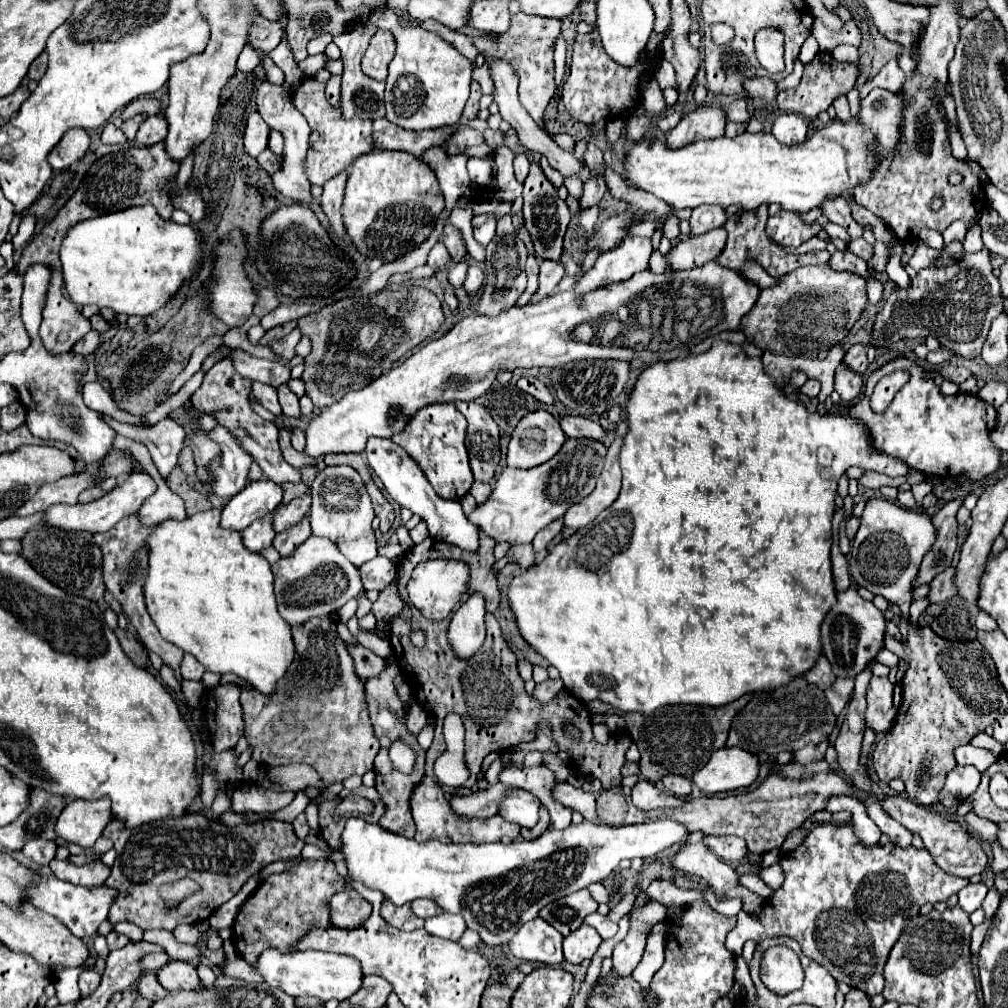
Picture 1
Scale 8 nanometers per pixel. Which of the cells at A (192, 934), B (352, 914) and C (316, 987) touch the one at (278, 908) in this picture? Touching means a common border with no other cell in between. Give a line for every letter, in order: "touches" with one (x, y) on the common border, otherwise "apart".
A: apart
B: touches (330, 901)
C: touches (270, 948)

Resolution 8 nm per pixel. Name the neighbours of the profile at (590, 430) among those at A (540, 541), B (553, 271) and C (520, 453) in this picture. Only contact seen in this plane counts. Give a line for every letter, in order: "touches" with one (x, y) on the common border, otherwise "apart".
A: apart
B: apart
C: touches (563, 430)

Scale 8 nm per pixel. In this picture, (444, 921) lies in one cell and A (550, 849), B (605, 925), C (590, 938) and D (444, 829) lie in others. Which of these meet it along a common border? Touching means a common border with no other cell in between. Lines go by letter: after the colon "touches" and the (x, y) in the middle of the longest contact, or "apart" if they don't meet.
A: touches (459, 915)
B: apart
C: apart
D: apart

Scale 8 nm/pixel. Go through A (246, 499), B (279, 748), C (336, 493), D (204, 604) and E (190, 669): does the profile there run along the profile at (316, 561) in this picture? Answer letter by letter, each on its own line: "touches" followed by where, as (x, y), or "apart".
A: apart
B: touches (313, 618)
C: touches (336, 548)
D: touches (276, 599)
E: apart

